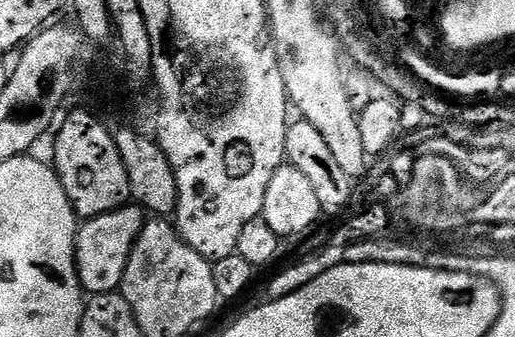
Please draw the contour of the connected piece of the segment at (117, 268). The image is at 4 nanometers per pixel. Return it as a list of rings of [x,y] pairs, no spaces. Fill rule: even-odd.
[[[129,203],[109,213],[89,217],[77,228],[76,270],[85,294],[115,293],[119,290],[132,248],[144,232],[145,224],[145,210],[139,204]]]

